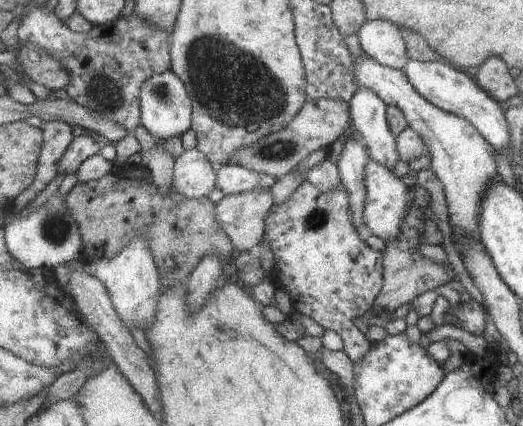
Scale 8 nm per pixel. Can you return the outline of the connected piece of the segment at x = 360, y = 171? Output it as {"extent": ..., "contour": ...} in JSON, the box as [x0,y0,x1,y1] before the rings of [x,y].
{"extent":[339,141,382,249],"contour":[[[350,141],[342,159],[339,170],[341,179],[350,190],[350,205],[353,207],[354,225],[363,240],[374,249],[382,249],[382,239],[374,239],[374,233],[364,223],[364,205],[366,205],[366,163],[370,163],[367,144],[363,141]]]}

